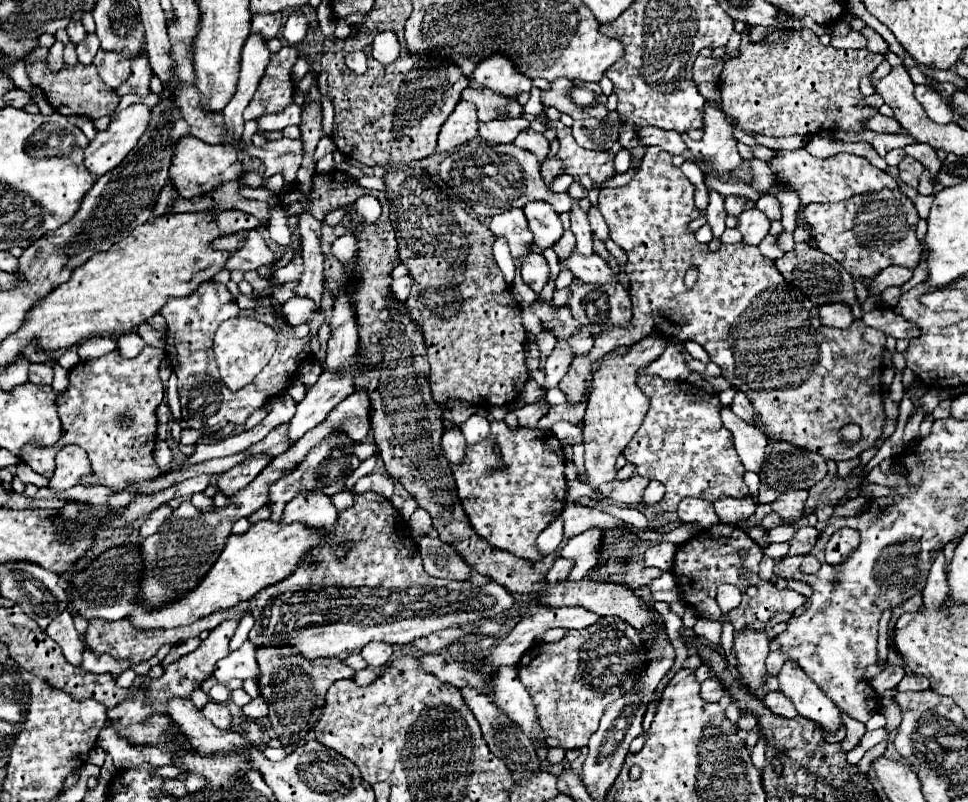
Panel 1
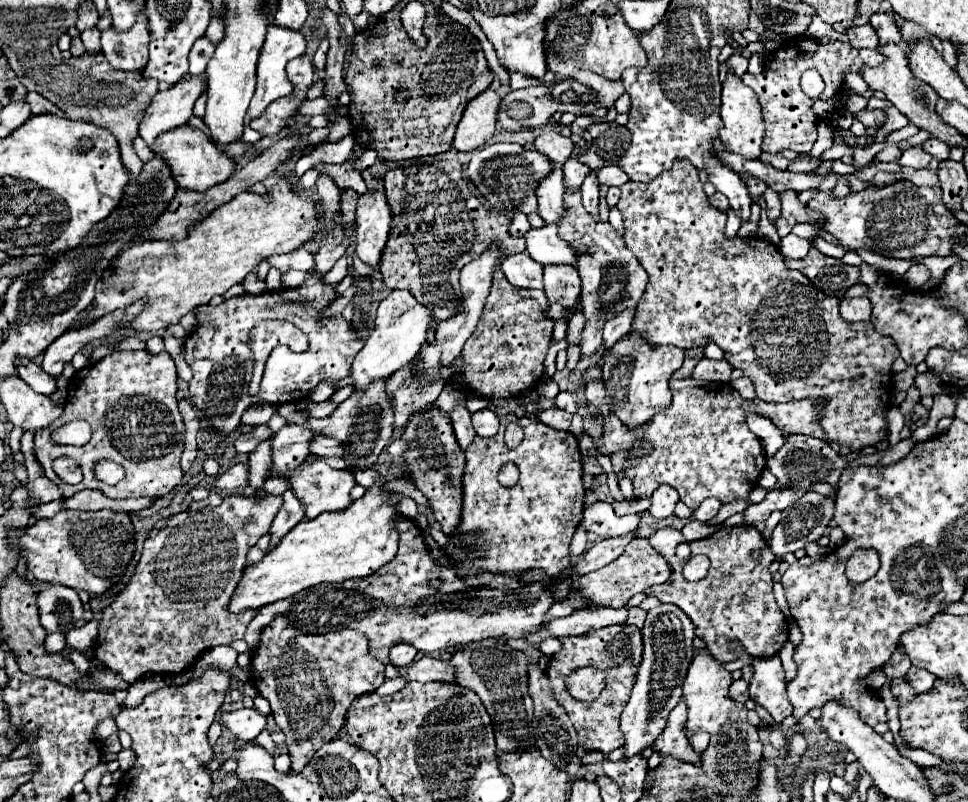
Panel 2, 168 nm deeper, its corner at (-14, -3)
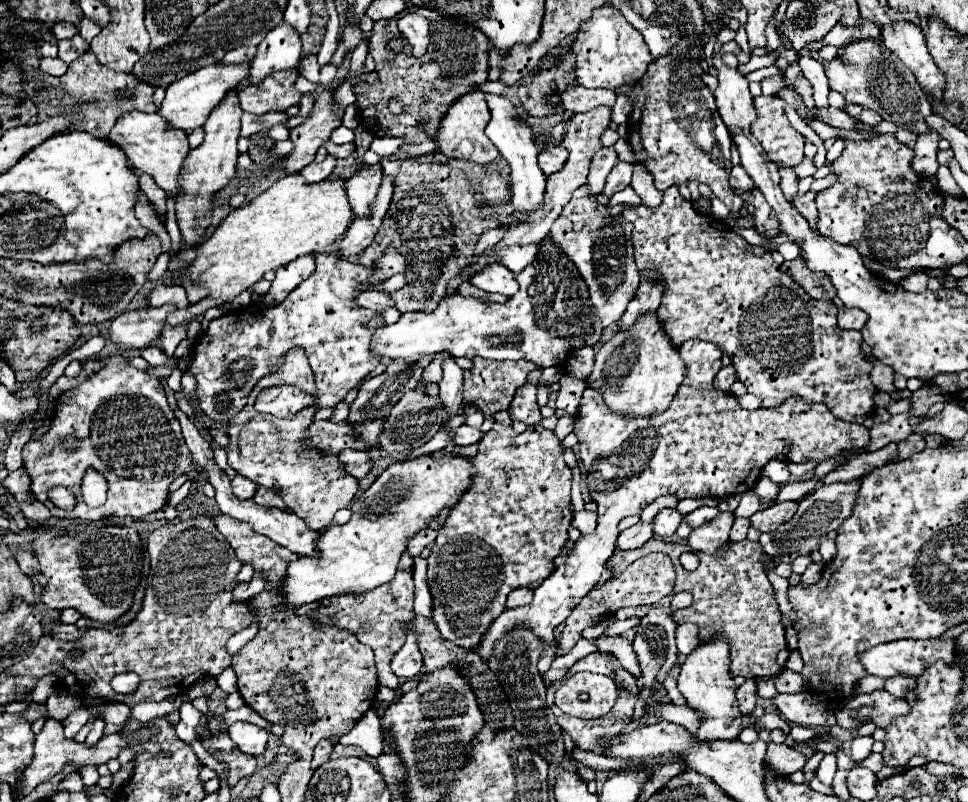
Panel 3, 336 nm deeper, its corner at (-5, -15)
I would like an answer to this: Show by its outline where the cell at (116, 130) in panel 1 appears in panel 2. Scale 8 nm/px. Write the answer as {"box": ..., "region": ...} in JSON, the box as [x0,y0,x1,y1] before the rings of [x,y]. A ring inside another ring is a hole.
{"box":[140,72,208,146],"region":[[[206,72],[200,76],[188,76],[154,96],[152,104],[148,106],[148,112],[140,122],[140,136],[148,146],[156,140],[158,134],[182,126],[192,118],[194,102],[208,88],[206,82]]]}

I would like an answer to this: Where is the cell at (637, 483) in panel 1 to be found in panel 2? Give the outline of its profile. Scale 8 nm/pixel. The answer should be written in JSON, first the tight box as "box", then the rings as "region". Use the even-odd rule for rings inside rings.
{"box":[650,484,678,518],"region":[[[662,484],[654,494],[652,494],[652,506],[650,506],[650,514],[654,518],[668,518],[674,514],[674,508],[676,508],[676,502],[678,502],[678,492],[668,486],[668,484]]]}

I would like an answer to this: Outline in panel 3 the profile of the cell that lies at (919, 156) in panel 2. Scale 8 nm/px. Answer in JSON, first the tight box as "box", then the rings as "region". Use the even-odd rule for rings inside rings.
{"box":[911,130,939,176],"region":[[[931,130],[927,134],[921,134],[915,142],[915,156],[911,160],[911,170],[919,176],[931,176],[937,172],[939,162],[937,162],[937,142],[939,136]]]}

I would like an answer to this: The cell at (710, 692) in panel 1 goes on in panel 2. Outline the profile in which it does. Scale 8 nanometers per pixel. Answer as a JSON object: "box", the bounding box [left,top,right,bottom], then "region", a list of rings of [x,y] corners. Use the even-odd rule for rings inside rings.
{"box":[730,680,750,702],"region":[[[736,680],[732,682],[730,686],[730,696],[738,702],[746,702],[750,696],[748,696],[748,682],[746,680]]]}

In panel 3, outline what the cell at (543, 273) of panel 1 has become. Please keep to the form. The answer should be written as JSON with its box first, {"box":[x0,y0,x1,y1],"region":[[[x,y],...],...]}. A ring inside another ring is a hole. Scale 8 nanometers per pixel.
{"box":[471,266,519,296],"region":[[[489,266],[471,278],[471,284],[485,292],[499,292],[503,296],[513,296],[519,290],[515,274],[505,266]]]}

